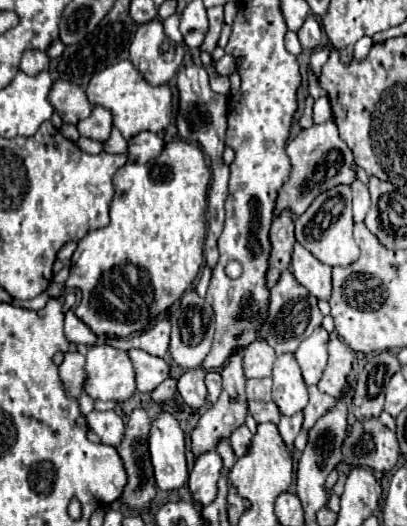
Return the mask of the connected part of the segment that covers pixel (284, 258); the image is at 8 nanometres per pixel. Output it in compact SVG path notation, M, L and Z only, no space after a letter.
M282 212L278 218L274 218L270 228L270 264L266 272L266 286L272 288L280 274L288 270L290 258L292 258L292 246L294 246L294 222L288 212Z

